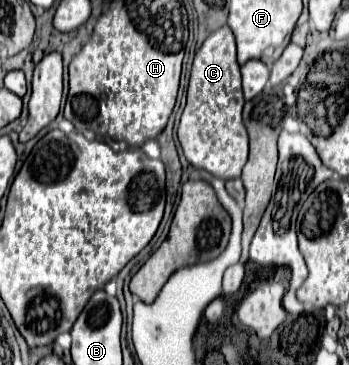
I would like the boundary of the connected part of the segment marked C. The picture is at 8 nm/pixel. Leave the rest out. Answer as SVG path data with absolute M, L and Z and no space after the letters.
M224 25L202 43L192 63L188 101L178 127L178 139L190 165L204 169L224 181L240 177L248 159L248 133L242 123L242 107L244 97L240 85L240 65L236 61L234 33L228 25Z

